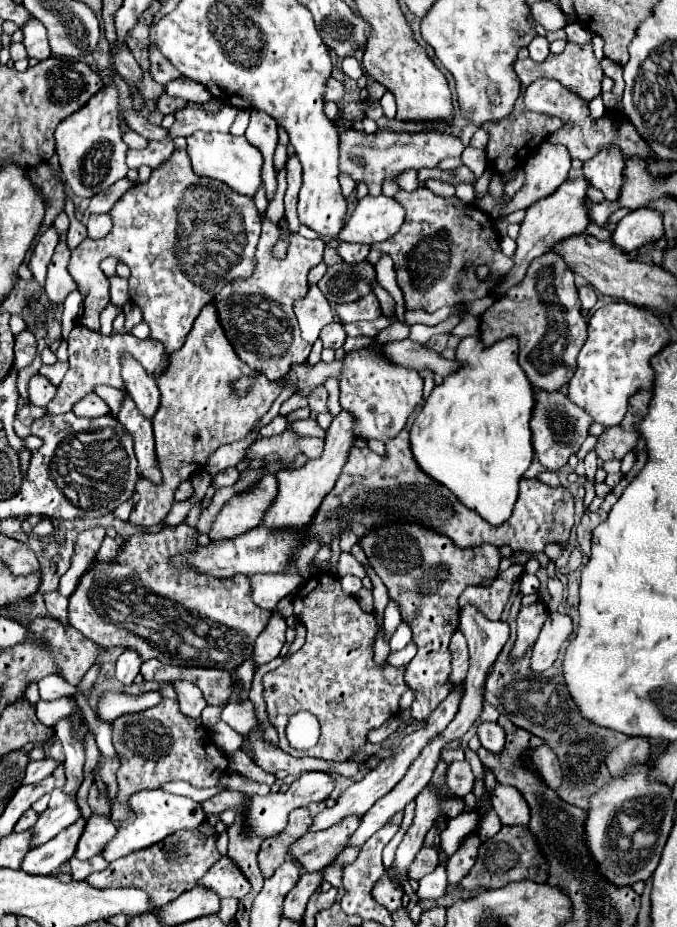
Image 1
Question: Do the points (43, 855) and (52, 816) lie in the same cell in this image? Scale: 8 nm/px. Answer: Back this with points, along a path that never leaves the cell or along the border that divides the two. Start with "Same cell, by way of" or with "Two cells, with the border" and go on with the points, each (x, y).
Two cells, with the border (29, 849), (38, 848), (38, 846), (45, 844), (54, 836), (69, 828), (74, 822), (82, 819)

